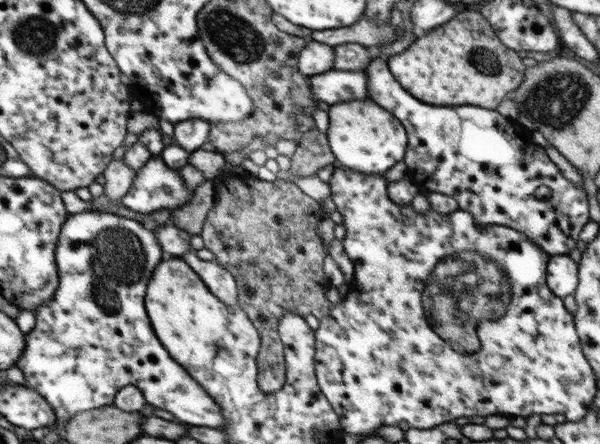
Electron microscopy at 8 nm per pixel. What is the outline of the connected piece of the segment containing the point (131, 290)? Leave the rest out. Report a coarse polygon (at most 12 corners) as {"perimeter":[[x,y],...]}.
{"perimeter":[[71,214],[17,365],[67,424],[135,385],[226,424],[153,331],[157,235]]}

